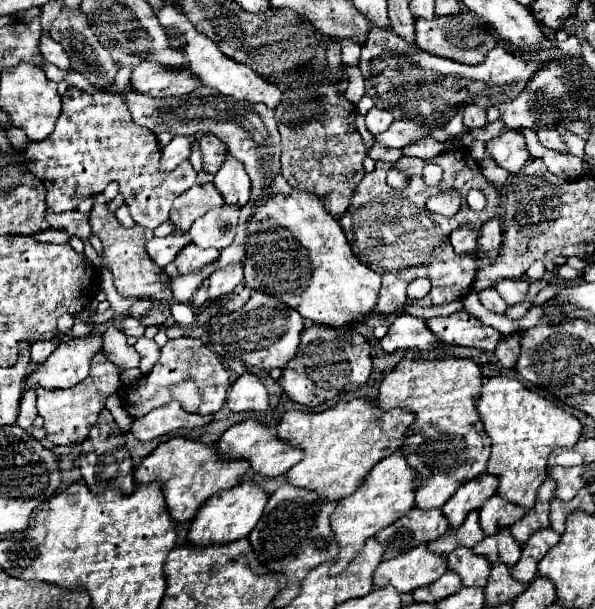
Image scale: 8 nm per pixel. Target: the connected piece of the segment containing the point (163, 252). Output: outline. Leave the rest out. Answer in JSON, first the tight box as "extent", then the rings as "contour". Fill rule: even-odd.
{"extent":[146,234,190,268],"contour":[[[170,234],[170,236],[164,236],[164,238],[152,238],[146,244],[146,252],[156,266],[164,268],[168,262],[174,260],[178,250],[182,246],[186,246],[188,242],[190,242],[188,236],[178,236],[178,234]]]}

